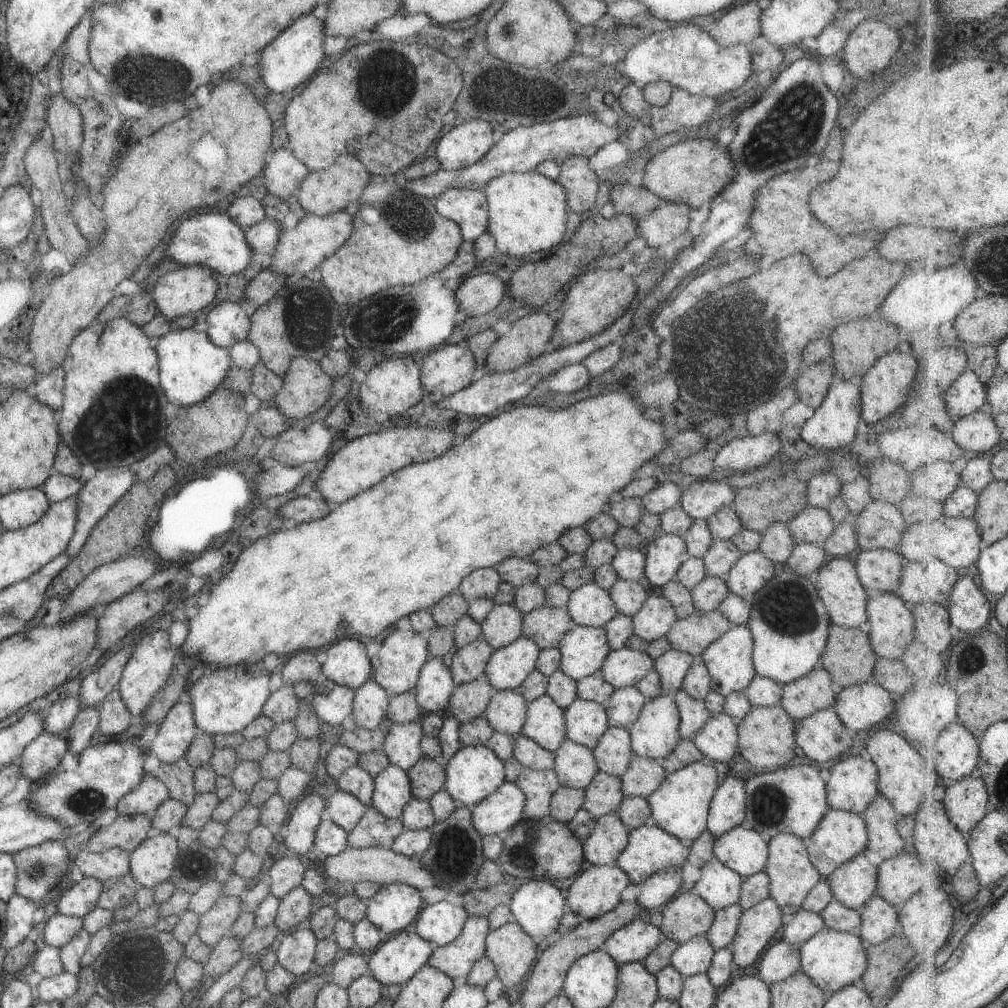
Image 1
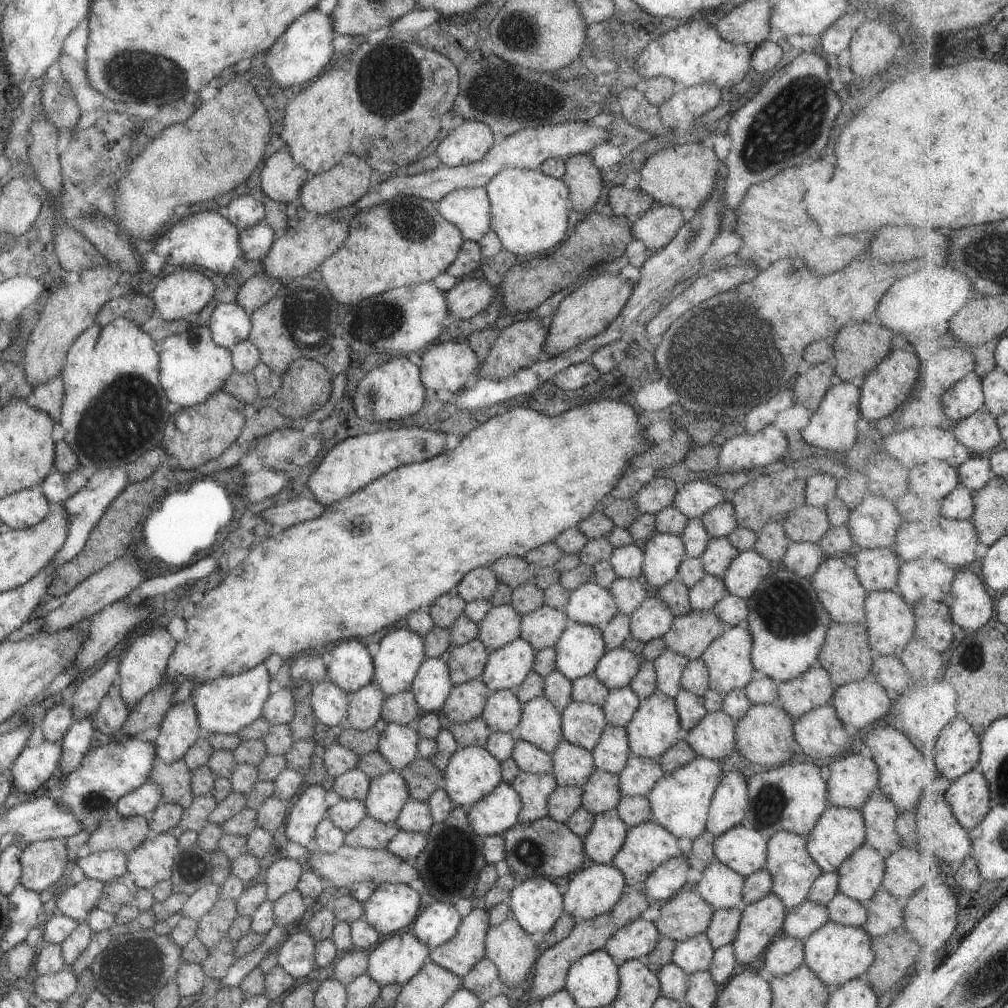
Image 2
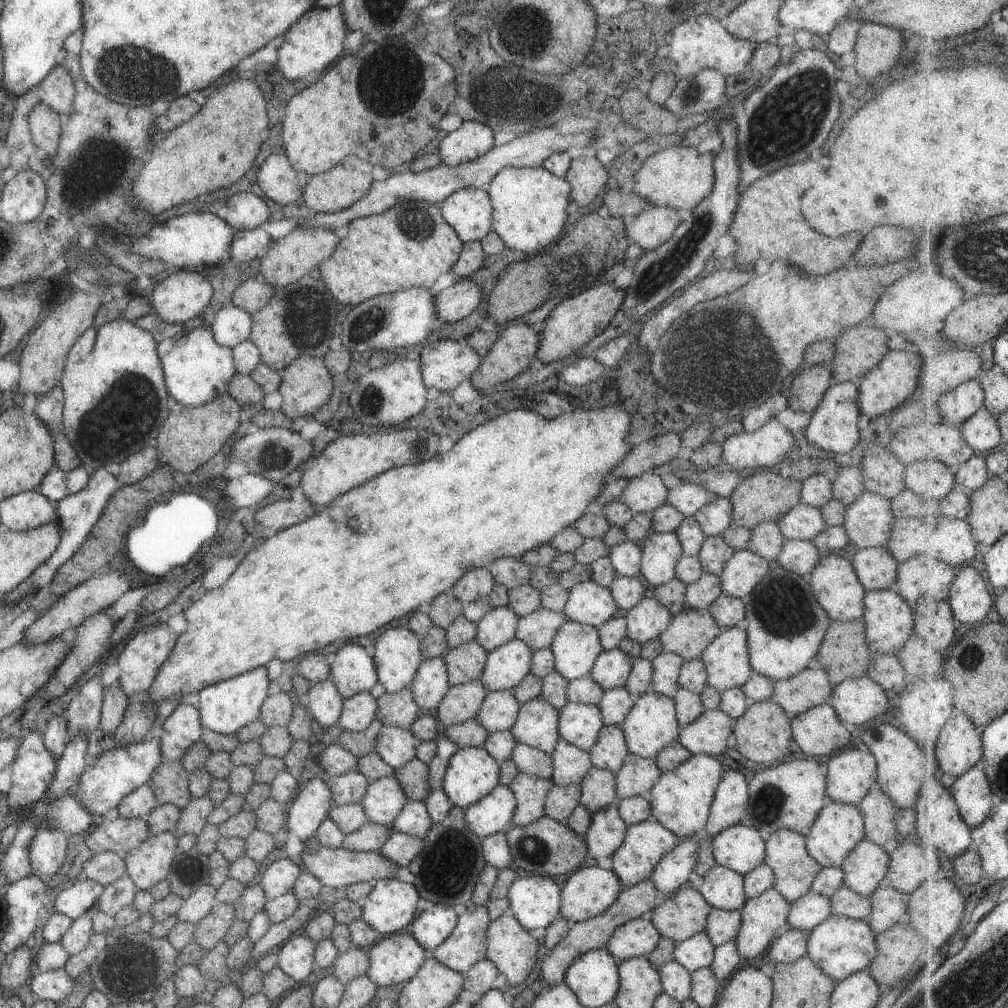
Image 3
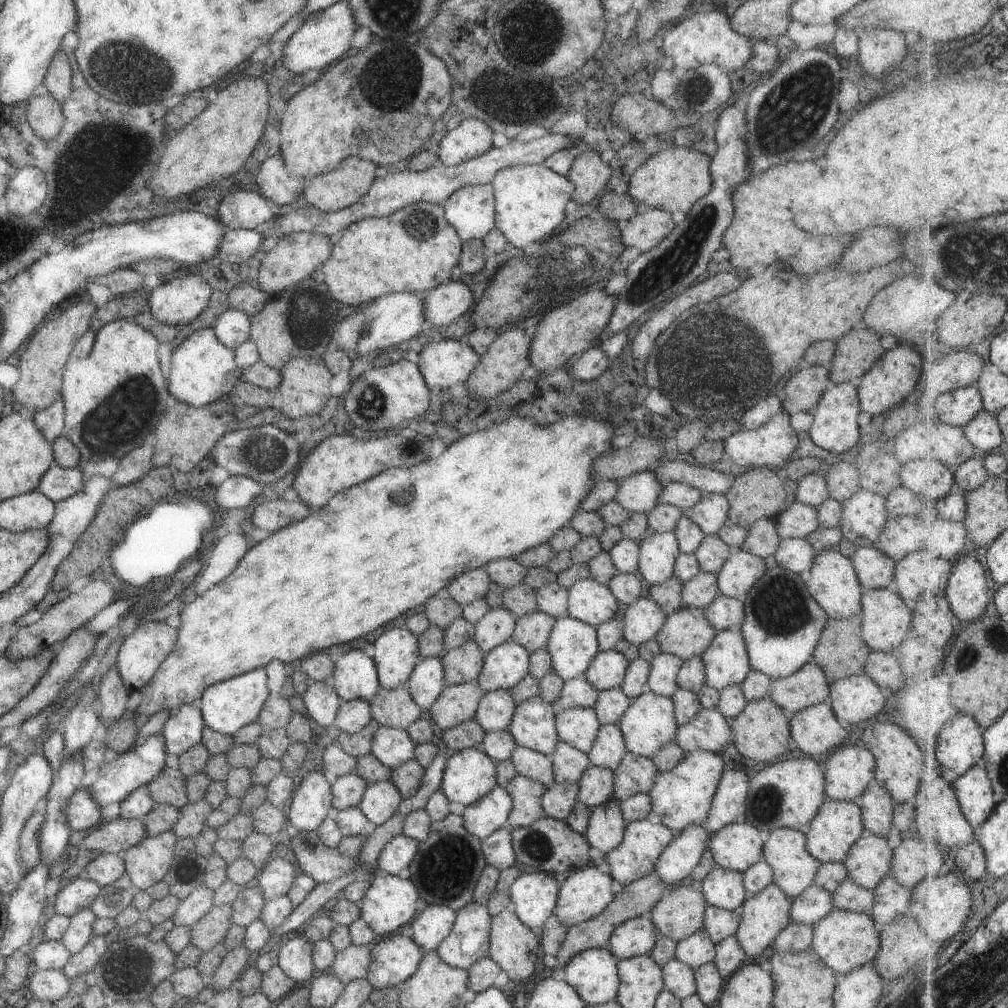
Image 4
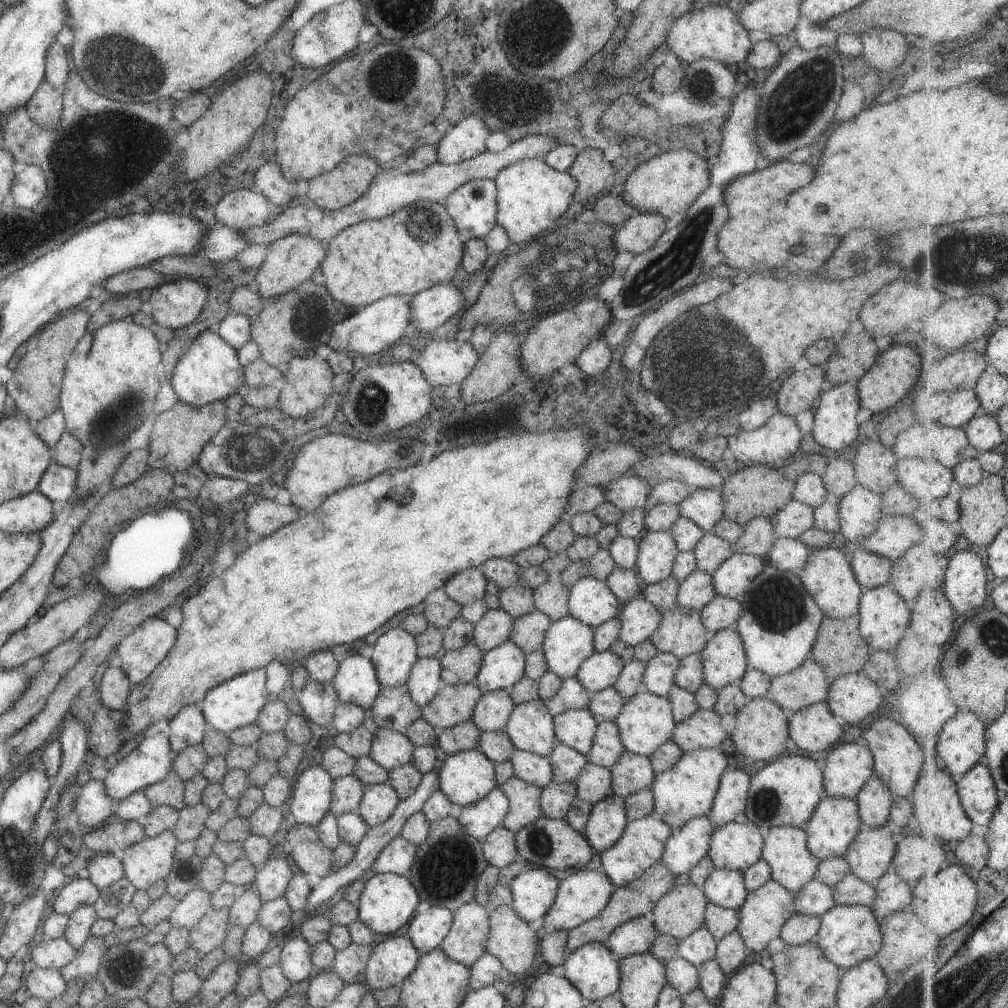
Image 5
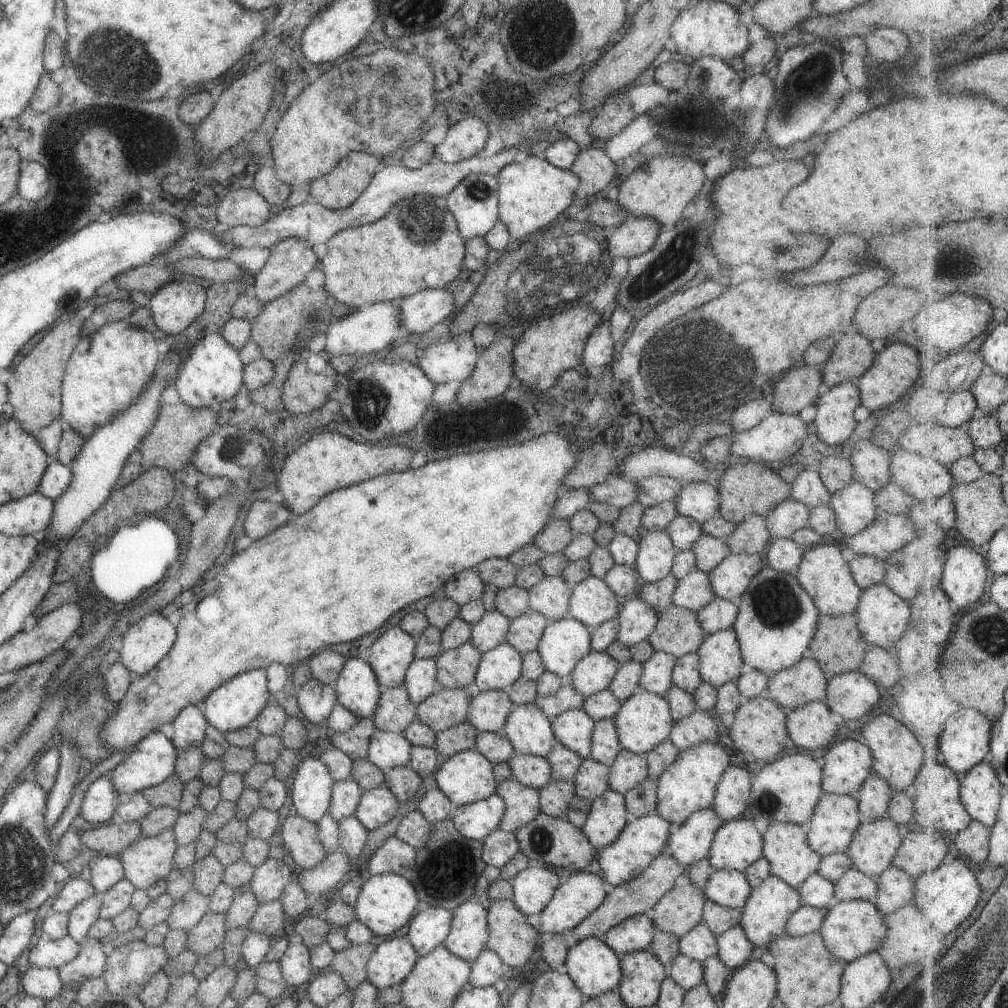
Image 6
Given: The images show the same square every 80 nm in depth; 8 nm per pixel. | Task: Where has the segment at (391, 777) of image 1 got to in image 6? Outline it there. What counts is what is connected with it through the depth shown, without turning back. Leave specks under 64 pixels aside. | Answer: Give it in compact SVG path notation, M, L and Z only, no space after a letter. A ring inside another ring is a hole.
M375 786L362 792L352 813L366 832L389 822L397 810L395 796L385 786Z

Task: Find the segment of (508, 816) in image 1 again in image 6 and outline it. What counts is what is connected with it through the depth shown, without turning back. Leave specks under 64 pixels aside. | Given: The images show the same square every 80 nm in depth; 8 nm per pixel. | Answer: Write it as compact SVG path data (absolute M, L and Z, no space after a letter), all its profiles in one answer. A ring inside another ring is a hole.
M491 794L475 803L457 807L450 820L464 838L482 841L498 828L505 810L503 800L497 794Z

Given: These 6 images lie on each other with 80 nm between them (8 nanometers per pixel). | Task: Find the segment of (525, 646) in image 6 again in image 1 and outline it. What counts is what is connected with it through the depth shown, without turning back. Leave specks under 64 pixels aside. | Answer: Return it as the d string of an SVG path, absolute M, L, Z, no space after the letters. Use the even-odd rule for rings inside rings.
M542 605L522 616L521 636L533 640L540 650L549 649L557 647L573 625L565 605L556 608Z

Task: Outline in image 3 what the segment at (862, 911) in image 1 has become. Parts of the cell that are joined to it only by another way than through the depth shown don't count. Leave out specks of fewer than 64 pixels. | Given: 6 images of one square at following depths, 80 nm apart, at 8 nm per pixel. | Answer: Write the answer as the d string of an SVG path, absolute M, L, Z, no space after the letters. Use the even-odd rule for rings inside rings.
M877 886L868 896L870 910L865 922L874 935L907 922L905 897L891 886Z

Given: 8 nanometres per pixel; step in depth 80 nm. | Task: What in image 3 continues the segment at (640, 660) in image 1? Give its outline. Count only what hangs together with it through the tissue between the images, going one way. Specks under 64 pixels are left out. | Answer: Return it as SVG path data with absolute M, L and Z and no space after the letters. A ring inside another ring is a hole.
M619 648L602 650L588 676L601 690L624 686L627 674L633 666L633 659Z

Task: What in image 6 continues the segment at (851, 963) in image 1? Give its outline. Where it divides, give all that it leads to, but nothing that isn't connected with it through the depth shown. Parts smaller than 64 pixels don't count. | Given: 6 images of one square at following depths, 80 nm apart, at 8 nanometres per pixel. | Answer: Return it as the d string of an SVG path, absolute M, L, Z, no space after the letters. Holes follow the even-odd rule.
M865 900L834 902L828 907L817 934L821 936L825 948L829 950L831 956L846 965L869 952L875 952L879 947L881 940L885 937L883 915L879 914L879 910L873 904L865 902Z

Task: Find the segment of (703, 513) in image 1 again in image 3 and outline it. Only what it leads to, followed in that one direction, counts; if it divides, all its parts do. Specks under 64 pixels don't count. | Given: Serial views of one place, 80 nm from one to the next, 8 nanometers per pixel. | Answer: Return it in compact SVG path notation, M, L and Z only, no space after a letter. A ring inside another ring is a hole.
M683 481L669 490L665 503L673 506L683 516L693 516L697 510L701 510L701 506L713 502L713 498L715 494L703 486Z

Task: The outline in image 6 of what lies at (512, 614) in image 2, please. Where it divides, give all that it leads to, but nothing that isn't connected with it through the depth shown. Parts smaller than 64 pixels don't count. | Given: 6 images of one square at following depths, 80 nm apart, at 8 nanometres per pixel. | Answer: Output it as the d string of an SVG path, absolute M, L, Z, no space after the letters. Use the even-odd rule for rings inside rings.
M497 610L486 611L471 628L471 642L479 653L487 652L495 648L497 644L504 642L509 629L510 620Z

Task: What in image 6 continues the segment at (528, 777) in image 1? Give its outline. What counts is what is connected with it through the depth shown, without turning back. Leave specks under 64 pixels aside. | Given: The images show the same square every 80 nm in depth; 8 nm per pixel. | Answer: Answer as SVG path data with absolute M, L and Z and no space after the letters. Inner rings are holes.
M508 777L495 786L495 792L506 807L498 828L514 833L521 826L531 822L540 813L538 808L538 790L522 786L517 780Z

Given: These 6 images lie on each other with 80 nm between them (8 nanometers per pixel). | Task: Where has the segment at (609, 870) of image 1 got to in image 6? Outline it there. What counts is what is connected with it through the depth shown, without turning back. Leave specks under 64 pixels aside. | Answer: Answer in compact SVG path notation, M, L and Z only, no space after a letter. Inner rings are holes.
M583 870L570 872L567 879L561 881L557 886L549 903L539 913L539 929L537 932L549 936L556 933L562 934L565 930L573 929L605 900L607 893L603 889L603 882L599 876Z

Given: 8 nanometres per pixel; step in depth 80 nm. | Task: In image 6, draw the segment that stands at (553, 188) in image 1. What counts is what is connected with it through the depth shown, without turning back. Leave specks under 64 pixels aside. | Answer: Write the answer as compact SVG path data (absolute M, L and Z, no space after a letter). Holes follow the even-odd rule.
M531 155L505 165L496 175L498 221L483 236L490 249L502 250L510 239L522 239L561 219L562 212L575 200L574 190L579 178L569 169L560 169L543 158Z

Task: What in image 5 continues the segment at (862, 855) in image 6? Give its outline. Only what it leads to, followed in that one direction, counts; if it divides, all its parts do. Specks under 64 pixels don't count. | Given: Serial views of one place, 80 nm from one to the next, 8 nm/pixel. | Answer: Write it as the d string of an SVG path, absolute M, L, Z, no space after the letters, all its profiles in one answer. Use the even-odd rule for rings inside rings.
M887 822L877 828L861 826L842 857L848 866L848 873L865 884L873 885L890 870L899 835Z

